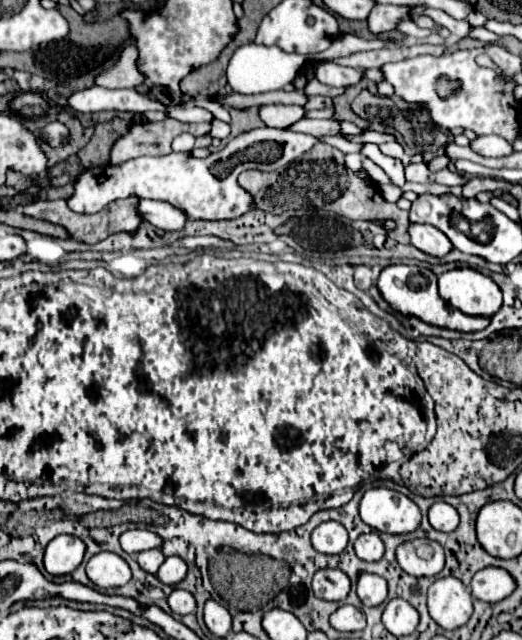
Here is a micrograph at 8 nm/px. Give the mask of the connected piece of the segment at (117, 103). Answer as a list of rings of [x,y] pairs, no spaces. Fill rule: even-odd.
[[[89,87],[83,91],[75,91],[67,97],[71,109],[79,113],[93,111],[129,111],[129,113],[145,113],[145,111],[167,111],[161,103],[139,95],[135,89],[105,89],[105,87]]]

